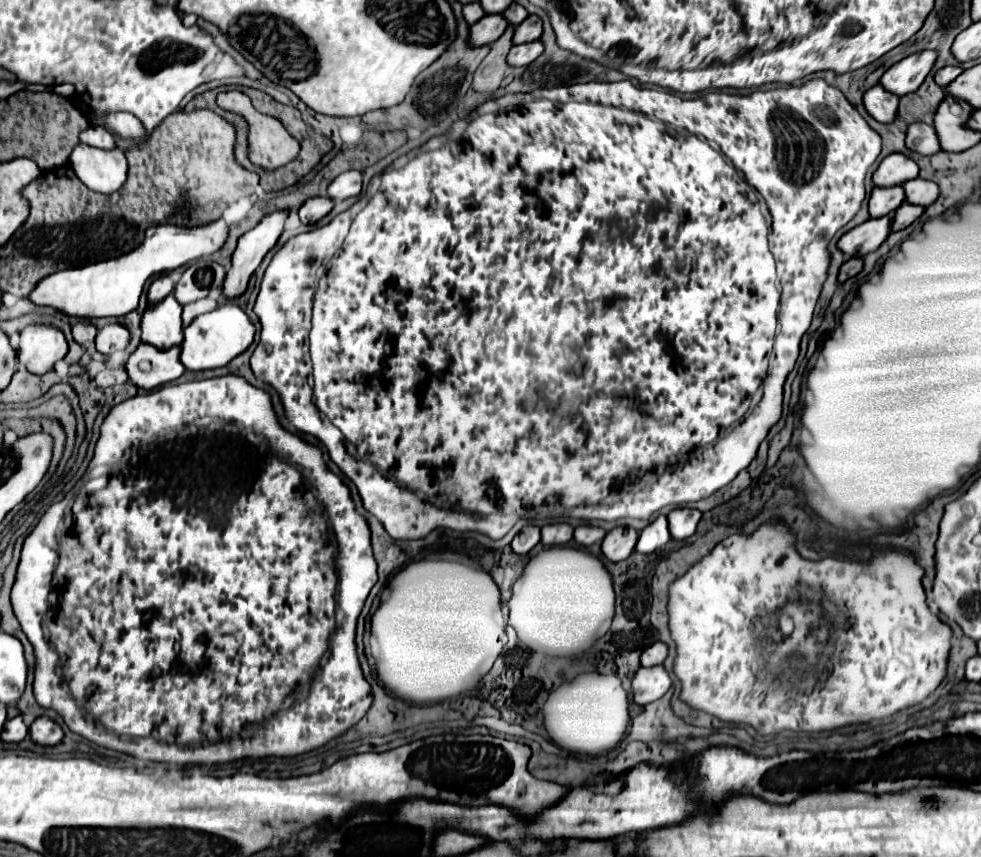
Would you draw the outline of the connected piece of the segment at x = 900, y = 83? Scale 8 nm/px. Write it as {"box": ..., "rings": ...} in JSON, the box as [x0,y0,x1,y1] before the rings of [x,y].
{"box":[881,50,937,96],"rings":[[[923,50],[903,58],[883,74],[881,78],[883,88],[897,96],[915,92],[923,84],[925,76],[931,72],[935,64],[935,56],[937,56],[935,50]]]}

